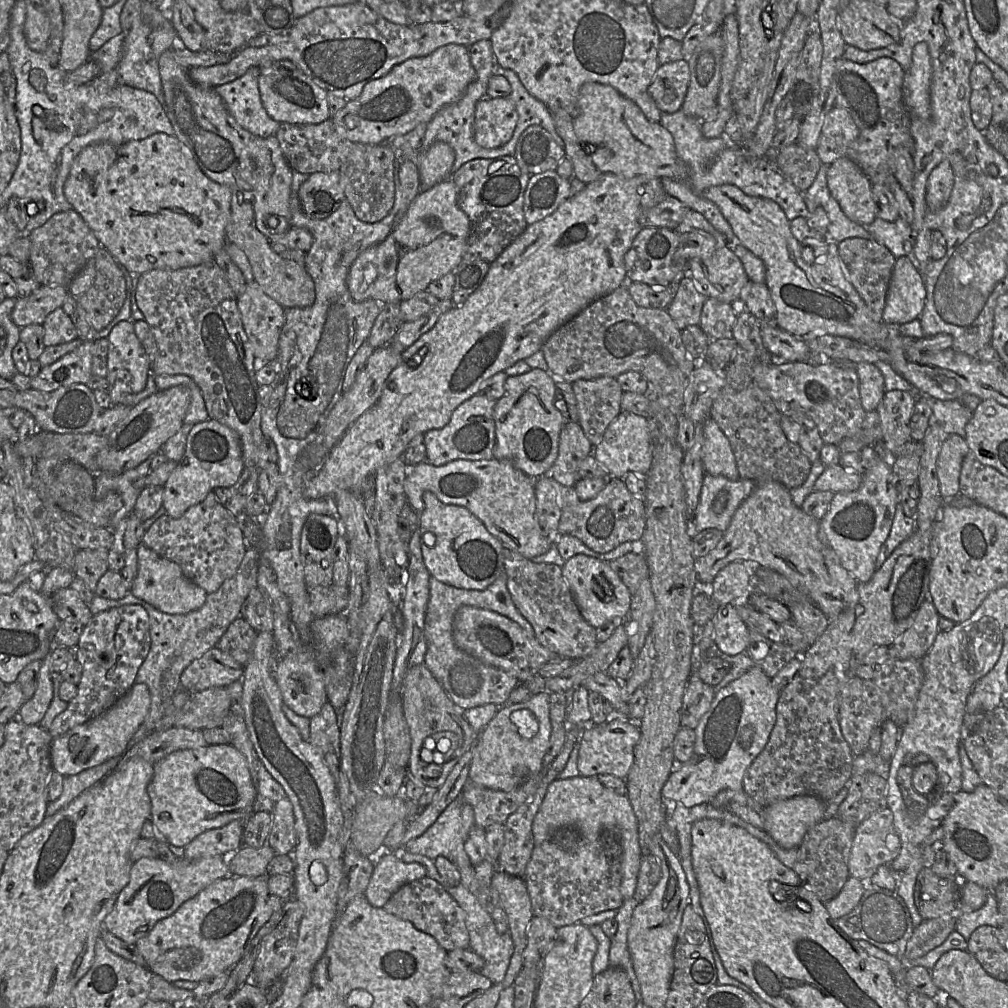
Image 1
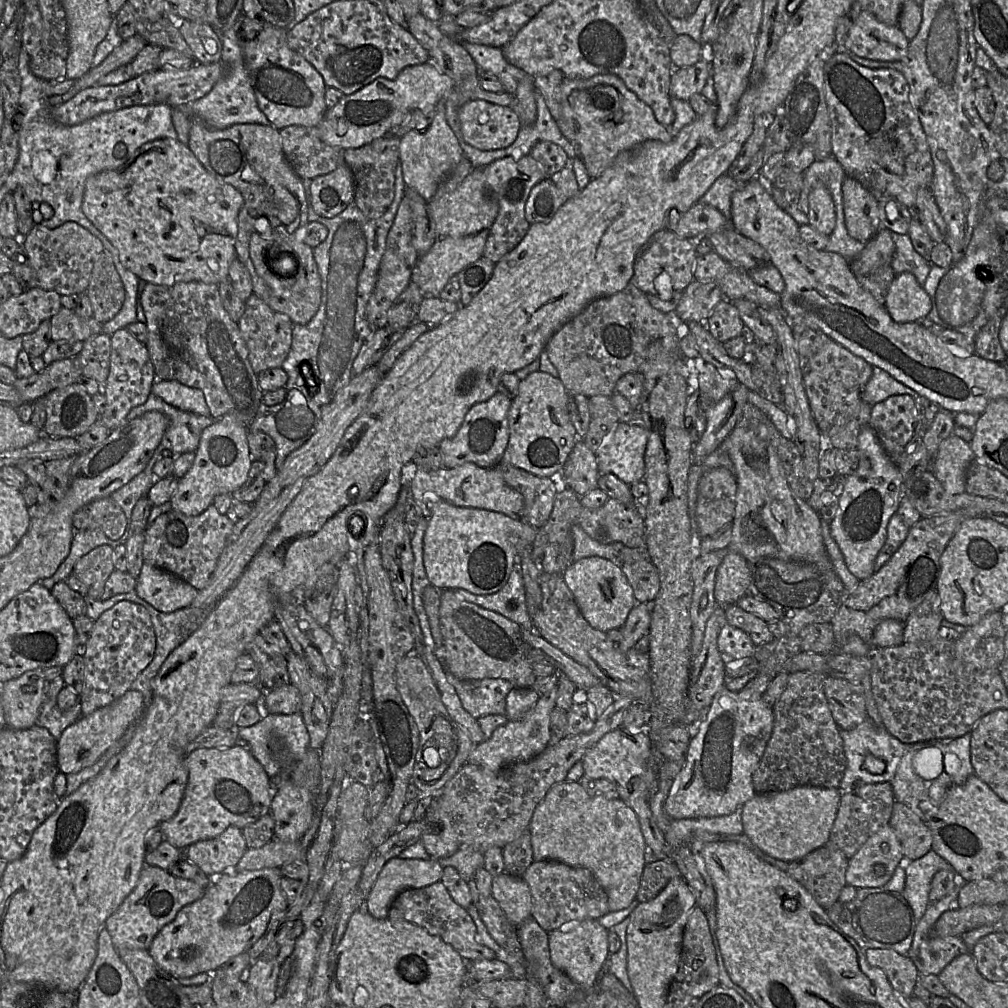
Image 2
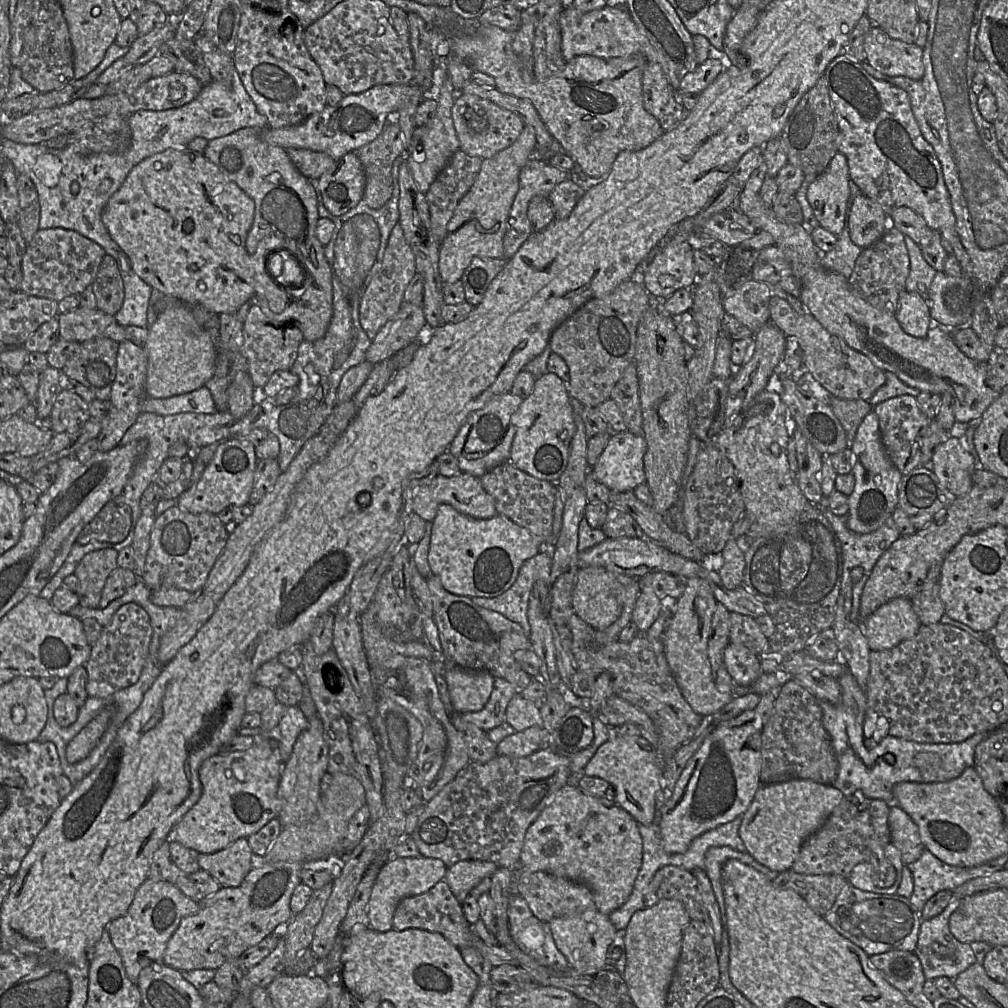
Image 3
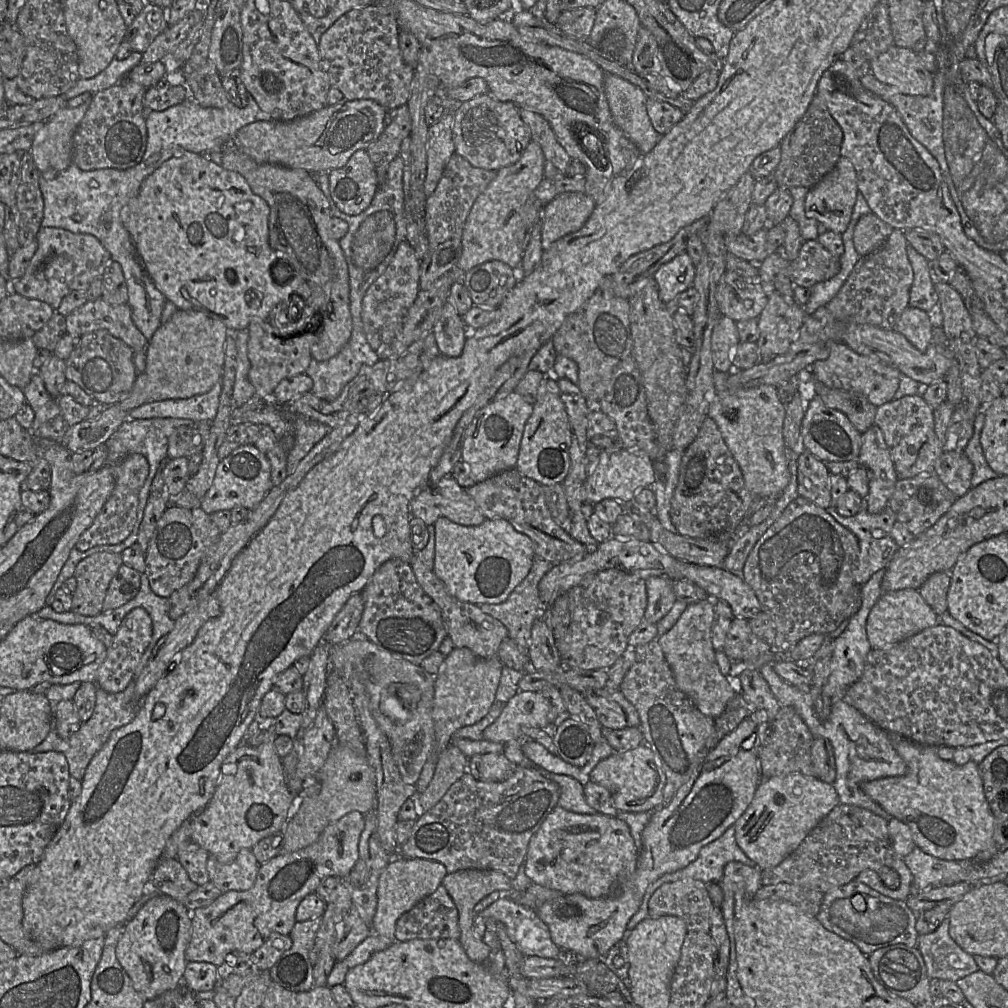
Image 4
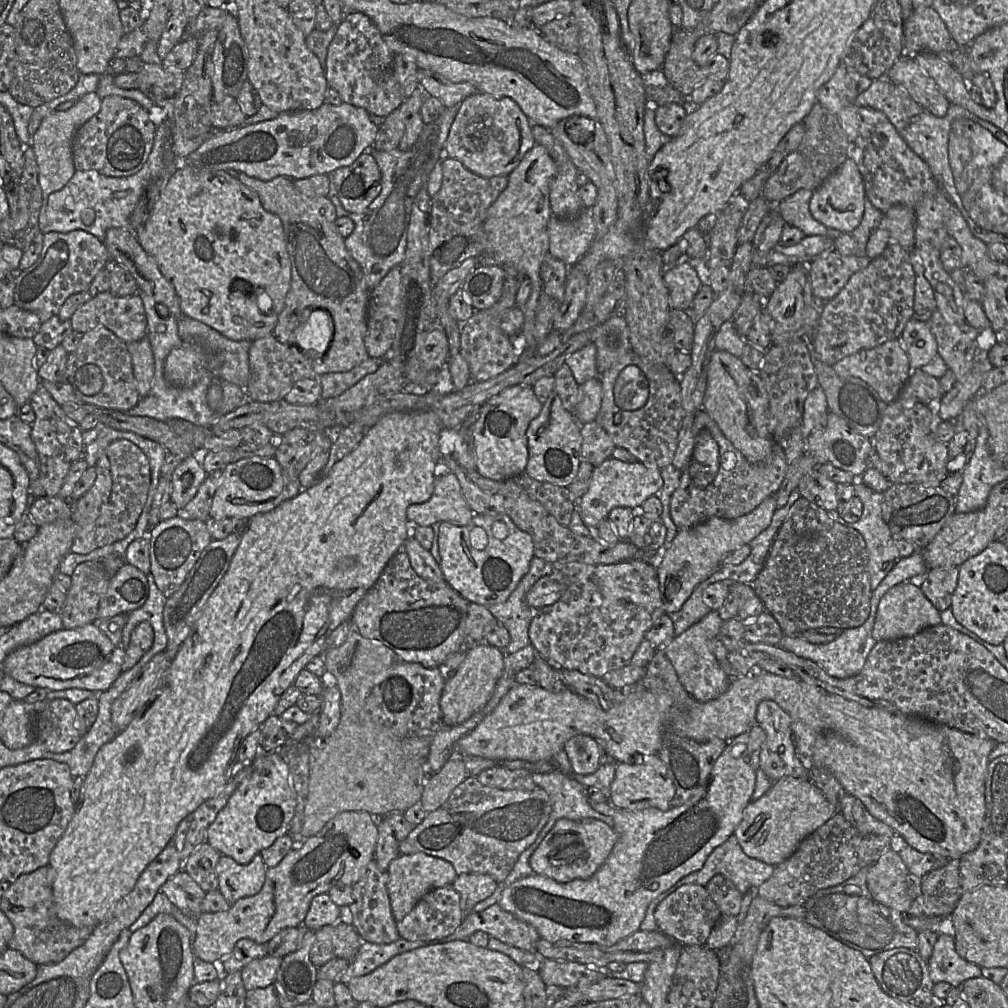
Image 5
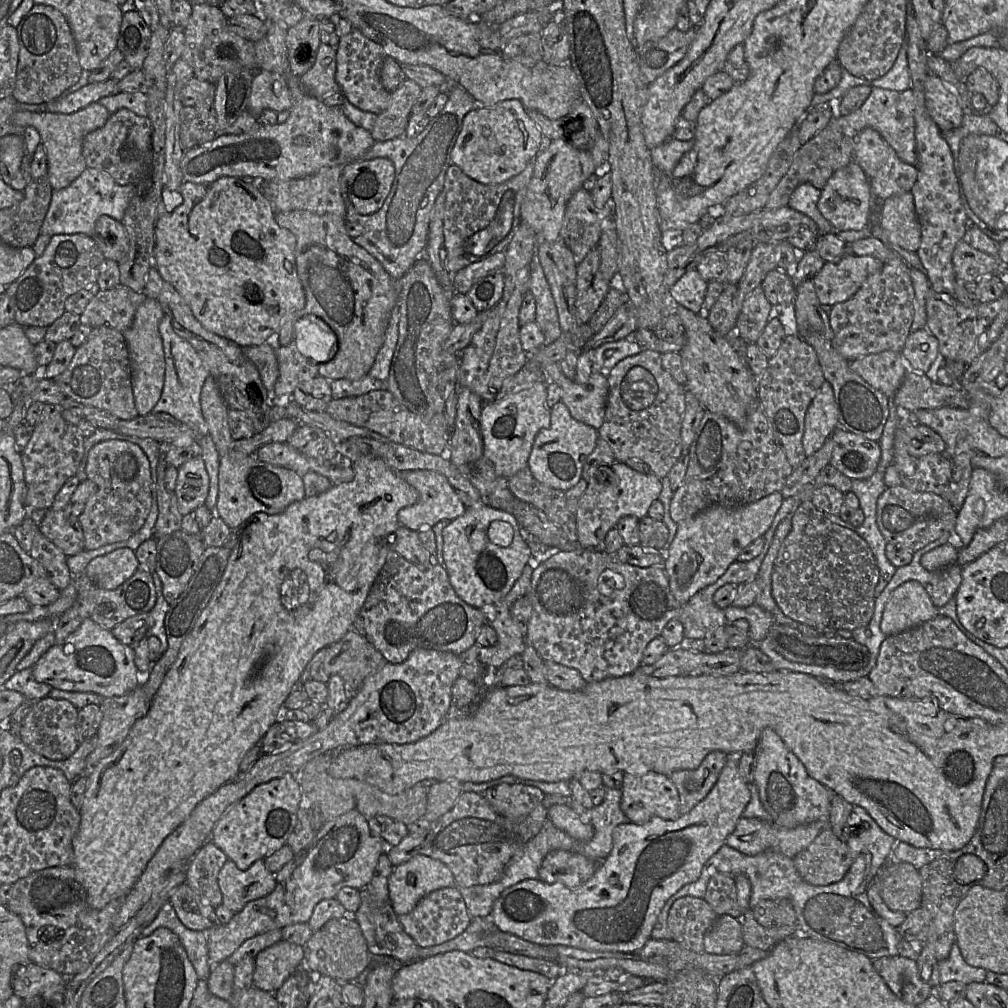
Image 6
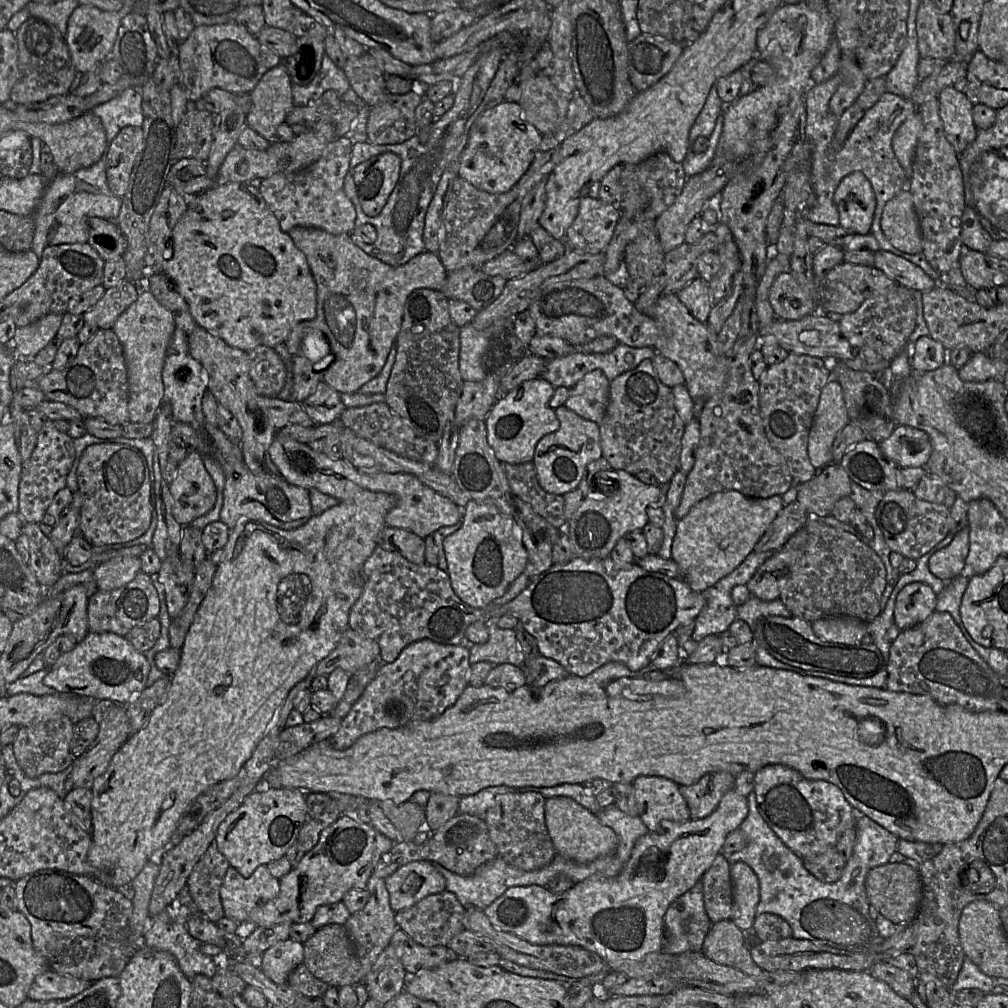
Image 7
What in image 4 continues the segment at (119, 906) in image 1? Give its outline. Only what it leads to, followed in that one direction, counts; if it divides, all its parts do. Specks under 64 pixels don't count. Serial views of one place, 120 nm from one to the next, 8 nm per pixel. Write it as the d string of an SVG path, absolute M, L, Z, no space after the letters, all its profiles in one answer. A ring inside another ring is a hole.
M158 894L149 899L123 926L123 933L116 946L116 956L130 977L133 988L145 1000L154 1000L183 983L186 968L185 951L191 938L191 912L182 902L167 895Z

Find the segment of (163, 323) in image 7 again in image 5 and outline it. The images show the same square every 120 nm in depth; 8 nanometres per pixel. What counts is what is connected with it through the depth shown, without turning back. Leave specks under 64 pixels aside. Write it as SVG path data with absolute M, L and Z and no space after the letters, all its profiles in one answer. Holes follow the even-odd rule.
M148 337L127 344L132 358L134 378L140 398L146 397L152 386L155 362Z

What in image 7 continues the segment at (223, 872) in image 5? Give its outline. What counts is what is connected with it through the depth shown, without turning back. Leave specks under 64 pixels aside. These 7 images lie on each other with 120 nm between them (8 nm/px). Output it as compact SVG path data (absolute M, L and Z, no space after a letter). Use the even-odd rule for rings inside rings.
M264 864L259 865L248 878L244 878L237 869L230 865L220 887L220 897L225 916L239 924L247 922L250 913L254 909L274 899L278 893L279 880L270 874L267 866Z

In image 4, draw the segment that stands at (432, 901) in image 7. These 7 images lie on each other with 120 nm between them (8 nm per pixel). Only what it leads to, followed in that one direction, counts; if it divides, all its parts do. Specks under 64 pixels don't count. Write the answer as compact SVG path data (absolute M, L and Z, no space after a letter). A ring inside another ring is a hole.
M443 884L401 915L395 928L398 941L459 938L459 912Z

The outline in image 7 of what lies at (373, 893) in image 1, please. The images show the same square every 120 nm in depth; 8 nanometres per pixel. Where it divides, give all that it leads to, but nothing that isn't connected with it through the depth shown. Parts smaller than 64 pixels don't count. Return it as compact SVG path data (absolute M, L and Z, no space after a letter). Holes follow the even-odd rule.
M428 860L406 863L384 878L394 912L409 908L422 898L445 890L445 879Z

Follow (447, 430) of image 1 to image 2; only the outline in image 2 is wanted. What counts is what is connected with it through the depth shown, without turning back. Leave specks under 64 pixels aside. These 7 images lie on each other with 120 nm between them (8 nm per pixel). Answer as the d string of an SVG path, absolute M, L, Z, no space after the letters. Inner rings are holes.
M497 392L488 400L474 404L465 415L456 435L442 440L438 446L444 468L455 468L467 462L490 468L502 462L509 440L508 413L511 403L512 399Z

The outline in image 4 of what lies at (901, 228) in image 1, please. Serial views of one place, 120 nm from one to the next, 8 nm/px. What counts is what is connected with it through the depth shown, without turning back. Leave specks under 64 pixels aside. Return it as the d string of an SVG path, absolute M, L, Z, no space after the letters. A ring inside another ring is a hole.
M909 243L907 256L914 273L909 305L933 314L939 305L930 261Z

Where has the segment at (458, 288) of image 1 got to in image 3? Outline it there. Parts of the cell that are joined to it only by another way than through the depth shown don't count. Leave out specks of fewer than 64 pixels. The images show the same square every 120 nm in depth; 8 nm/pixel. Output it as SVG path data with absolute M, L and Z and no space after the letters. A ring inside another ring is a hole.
M475 257L464 271L461 282L464 287L465 302L477 306L484 294L506 264L503 258Z

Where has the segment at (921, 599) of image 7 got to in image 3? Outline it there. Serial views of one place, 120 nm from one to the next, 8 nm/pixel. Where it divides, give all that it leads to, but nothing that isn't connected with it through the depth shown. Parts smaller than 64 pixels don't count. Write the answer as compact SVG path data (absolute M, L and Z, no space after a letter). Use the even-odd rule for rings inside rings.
M896 598L880 606L871 616L858 626L867 638L871 651L889 650L901 642L913 638L921 627L920 620L913 610L909 598Z

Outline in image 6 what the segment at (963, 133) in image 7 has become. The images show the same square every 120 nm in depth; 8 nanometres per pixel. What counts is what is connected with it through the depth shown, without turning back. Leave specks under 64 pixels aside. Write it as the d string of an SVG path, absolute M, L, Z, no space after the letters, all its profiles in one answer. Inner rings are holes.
M929 74L925 81L925 104L942 133L961 126L964 112L957 96L934 74Z

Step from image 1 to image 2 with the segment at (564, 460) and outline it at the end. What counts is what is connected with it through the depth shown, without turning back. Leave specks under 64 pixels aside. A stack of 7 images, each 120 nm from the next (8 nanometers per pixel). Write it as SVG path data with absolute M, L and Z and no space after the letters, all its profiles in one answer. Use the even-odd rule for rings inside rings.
M583 438L576 441L562 470L562 479L567 488L580 497L589 491L599 488L596 453L589 449Z

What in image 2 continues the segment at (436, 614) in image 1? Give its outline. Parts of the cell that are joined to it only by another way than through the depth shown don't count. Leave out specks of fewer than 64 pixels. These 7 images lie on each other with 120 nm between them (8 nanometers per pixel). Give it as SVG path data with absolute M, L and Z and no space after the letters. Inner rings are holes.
M516 562L505 585L493 594L474 594L464 589L453 589L461 599L495 611L520 624L526 630L534 631L527 612L524 582L521 567ZM450 676L462 707L476 720L482 716L506 712L506 696L515 686L501 678L464 680Z

